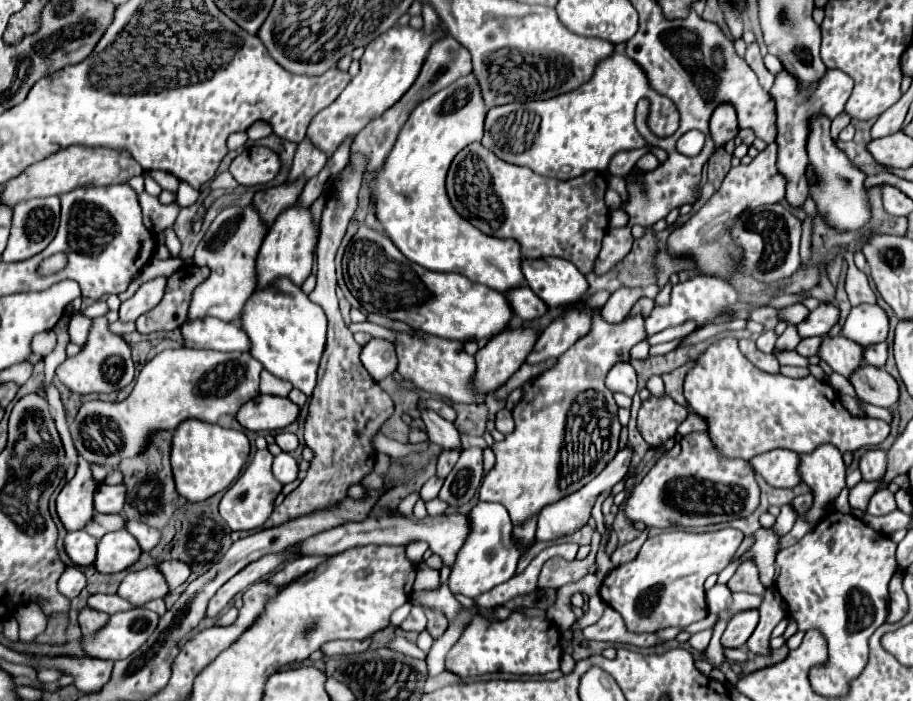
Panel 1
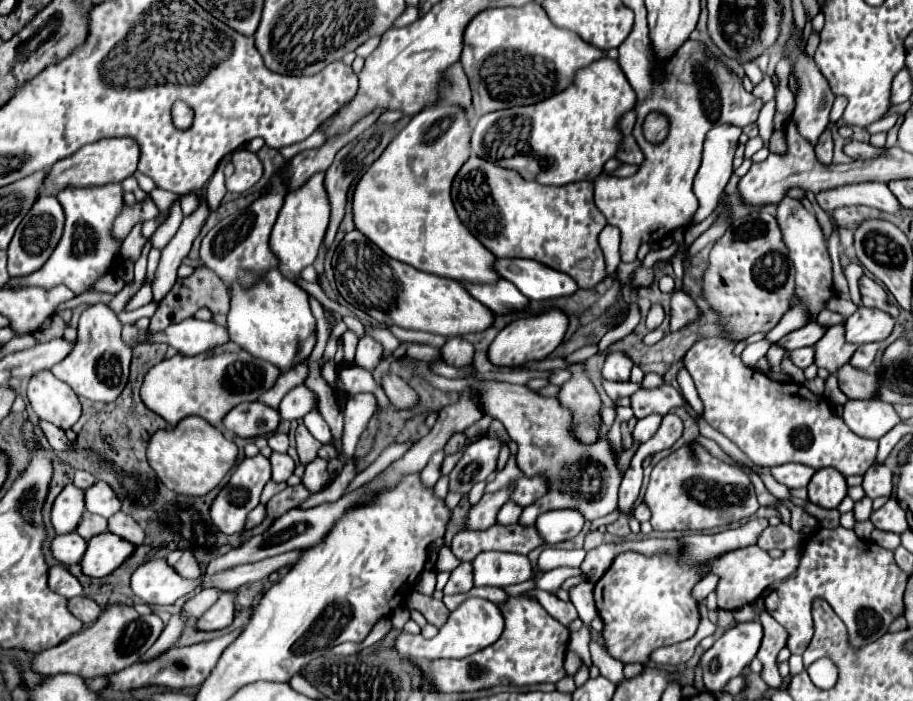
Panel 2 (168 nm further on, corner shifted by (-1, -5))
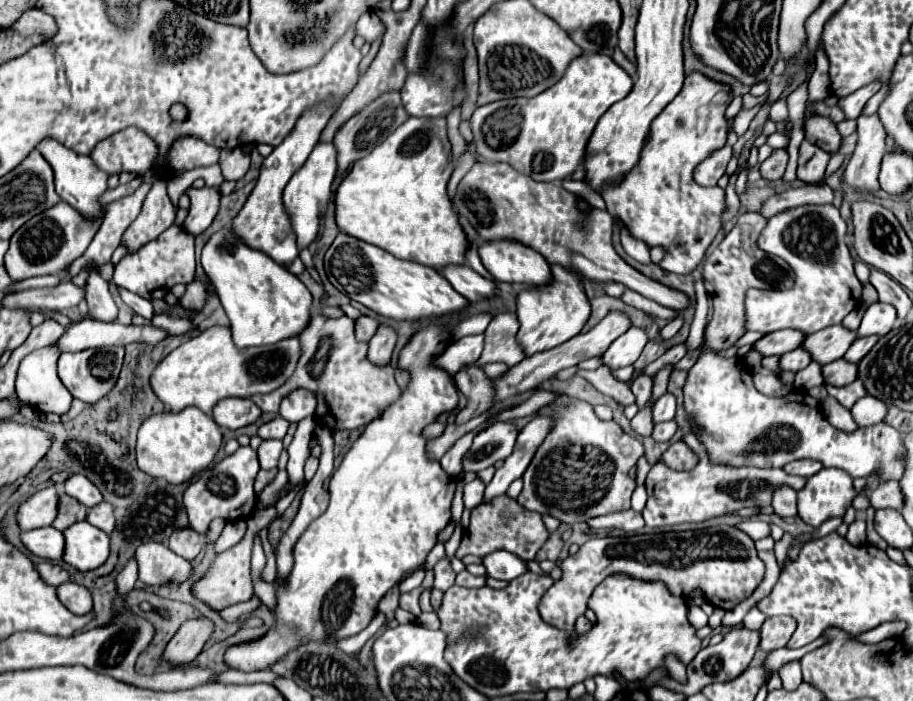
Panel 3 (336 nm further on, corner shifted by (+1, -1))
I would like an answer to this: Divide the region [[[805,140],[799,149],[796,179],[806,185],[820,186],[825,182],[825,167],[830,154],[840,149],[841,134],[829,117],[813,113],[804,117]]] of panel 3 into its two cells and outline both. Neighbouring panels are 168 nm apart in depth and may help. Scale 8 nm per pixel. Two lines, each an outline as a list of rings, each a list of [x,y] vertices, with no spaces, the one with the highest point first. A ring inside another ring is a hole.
[[[813,113],[811,117],[804,117],[804,119],[805,140],[829,154],[840,149],[841,134],[829,117]]]
[[[807,140],[802,141],[800,146],[796,179],[806,185],[824,185],[825,167],[830,160],[830,154]]]

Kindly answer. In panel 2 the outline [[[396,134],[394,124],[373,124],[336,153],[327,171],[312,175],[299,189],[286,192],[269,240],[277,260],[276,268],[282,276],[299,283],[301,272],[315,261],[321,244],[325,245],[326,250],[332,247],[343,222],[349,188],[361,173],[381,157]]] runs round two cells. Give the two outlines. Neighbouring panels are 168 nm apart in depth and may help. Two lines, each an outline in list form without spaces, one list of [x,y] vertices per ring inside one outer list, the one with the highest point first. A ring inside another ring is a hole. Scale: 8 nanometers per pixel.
[[[373,124],[366,131],[360,133],[358,137],[355,137],[353,141],[343,146],[336,153],[333,164],[329,166],[327,171],[324,171],[324,189],[327,192],[328,204],[330,206],[330,221],[323,241],[326,250],[332,247],[339,226],[343,222],[345,207],[347,207],[347,195],[349,188],[354,183],[353,181],[356,181],[356,178],[359,178],[361,173],[366,172],[370,165],[381,157],[383,151],[387,149],[396,134],[394,124]]]
[[[317,173],[299,189],[286,192],[284,203],[270,235],[269,246],[275,255],[276,268],[282,276],[296,283],[301,281],[301,272],[315,261],[322,246],[330,221],[330,206],[324,189],[324,173]]]

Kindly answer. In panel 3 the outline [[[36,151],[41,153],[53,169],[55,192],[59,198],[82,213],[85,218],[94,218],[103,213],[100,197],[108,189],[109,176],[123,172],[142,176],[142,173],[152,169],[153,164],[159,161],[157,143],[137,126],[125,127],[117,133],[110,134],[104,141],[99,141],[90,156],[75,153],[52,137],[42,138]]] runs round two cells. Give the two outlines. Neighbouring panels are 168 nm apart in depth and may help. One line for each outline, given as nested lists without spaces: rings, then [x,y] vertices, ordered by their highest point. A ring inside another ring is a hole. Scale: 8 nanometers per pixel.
[[[137,126],[125,127],[99,141],[90,154],[97,168],[108,176],[123,172],[142,176],[159,161],[157,143]]]
[[[52,137],[42,138],[37,144],[36,151],[41,153],[45,161],[51,165],[54,173],[55,192],[60,199],[82,213],[85,218],[94,218],[103,213],[100,197],[108,189],[109,176],[97,168],[90,156],[75,153]]]

